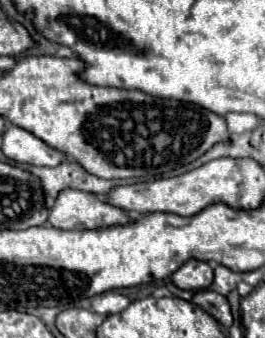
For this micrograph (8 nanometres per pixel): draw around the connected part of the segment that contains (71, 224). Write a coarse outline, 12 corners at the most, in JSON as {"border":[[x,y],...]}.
{"border":[[65,189],[49,225],[105,229],[131,219],[85,191]]}

